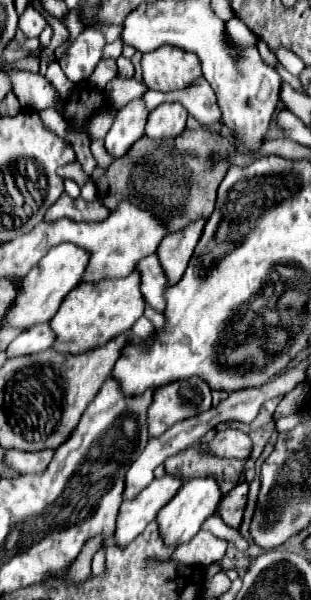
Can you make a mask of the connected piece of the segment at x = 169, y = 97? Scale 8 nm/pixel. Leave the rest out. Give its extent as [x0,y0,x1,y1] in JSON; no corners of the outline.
[143,80,221,126]

